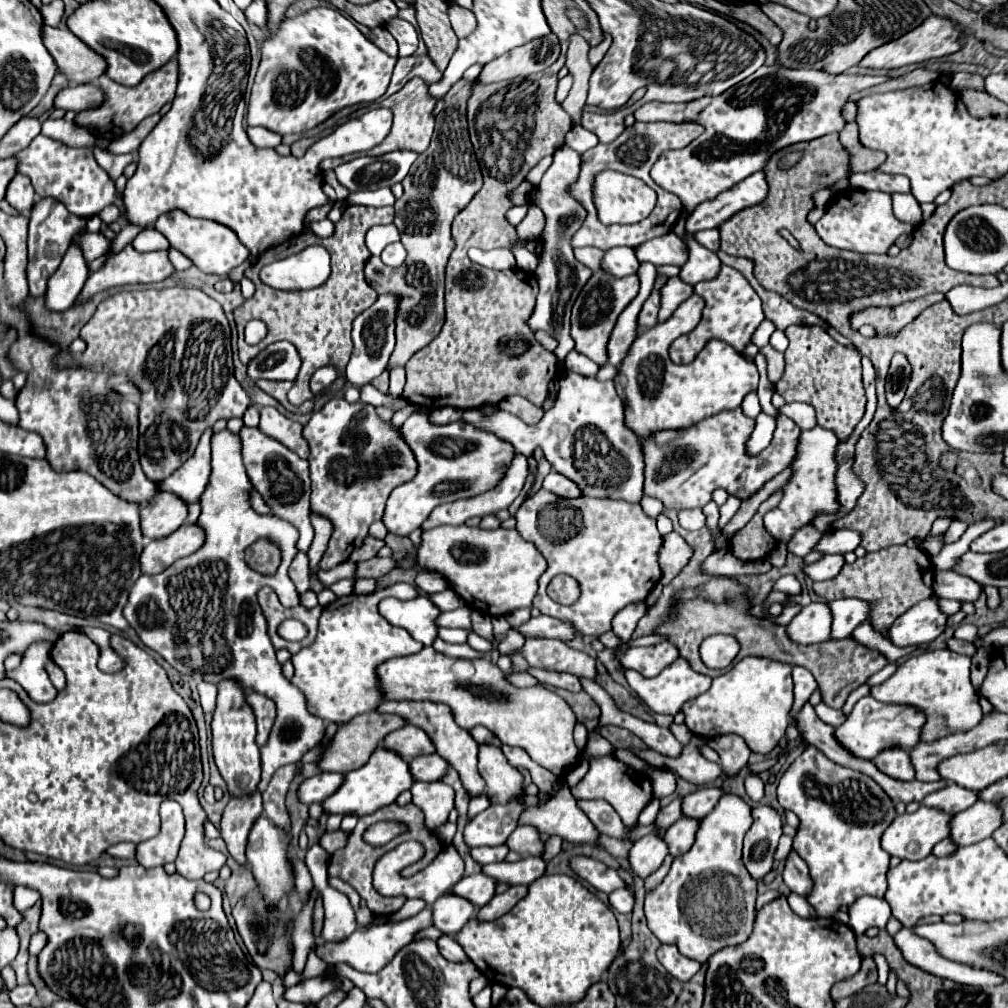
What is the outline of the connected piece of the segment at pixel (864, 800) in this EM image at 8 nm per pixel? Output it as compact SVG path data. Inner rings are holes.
M809 745L783 773L777 795L781 807L791 809L801 821L793 849L809 865L815 889L807 901L817 911L817 917L829 919L839 907L849 907L863 895L885 895L889 855L881 849L879 839L891 825L895 807L871 777L839 767Z

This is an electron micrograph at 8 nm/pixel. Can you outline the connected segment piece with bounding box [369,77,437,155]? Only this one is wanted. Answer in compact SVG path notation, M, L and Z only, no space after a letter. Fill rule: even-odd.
M413 77L411 81L407 81L403 85L403 89L399 89L397 93L387 97L379 105L393 111L393 124L387 139L383 139L377 147L373 147L369 151L369 155L383 155L383 153L401 151L401 149L423 153L429 145L431 135L433 135L433 121L435 121L433 111L435 111L435 105L437 105L437 99L429 95L429 89L427 89L425 81L419 79L419 77Z

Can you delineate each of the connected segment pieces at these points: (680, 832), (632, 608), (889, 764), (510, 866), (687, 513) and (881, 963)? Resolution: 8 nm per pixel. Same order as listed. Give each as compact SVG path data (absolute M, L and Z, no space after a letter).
M681 817L679 821L675 821L675 825L671 825L663 839L669 847L669 855L679 855L679 853L685 853L687 849L691 849L693 841L695 841L695 829L697 829L699 821L695 819L687 819L687 817Z
M641 603L641 605L627 605L627 609L623 609L623 613L617 613L615 615L615 621L613 621L613 633L623 641L617 651L625 651L629 649L629 639L631 639L631 633L637 625L637 621L647 613L647 605Z
M901 747L883 749L873 759L873 763L889 777L895 777L895 779L901 779L901 781L911 781L915 777L913 765L909 761L909 753L905 749L901 749Z
M527 855L527 859L521 859L517 863L507 863L501 861L485 865L483 873L489 875L491 879L495 879L497 883L505 883L505 885L529 885L531 881L539 879L545 873L545 861L541 857L533 857Z
M681 509L679 511L679 525L683 529L701 529L705 525L705 517L701 509Z
M881 954L873 956L873 959L877 965L878 971L878 983L881 985L886 985L889 974L889 966L885 957Z

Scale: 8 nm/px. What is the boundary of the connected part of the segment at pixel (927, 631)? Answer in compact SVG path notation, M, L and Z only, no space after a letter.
M923 599L905 611L891 627L889 639L897 647L911 647L921 643L931 643L945 629L947 615L943 615L937 607L935 599Z

